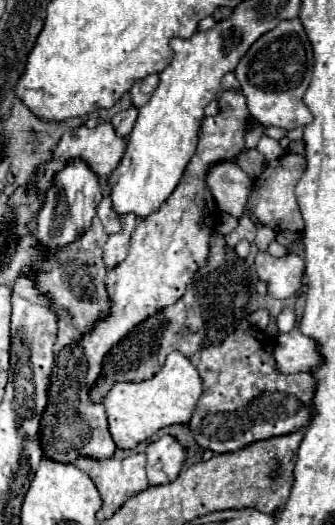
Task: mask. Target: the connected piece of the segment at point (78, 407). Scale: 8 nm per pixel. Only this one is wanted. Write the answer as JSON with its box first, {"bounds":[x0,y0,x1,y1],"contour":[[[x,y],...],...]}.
{"bounds":[41,90,251,464],"contour":[[[241,90],[221,92],[219,106],[221,112],[217,116],[203,120],[195,156],[189,160],[177,188],[159,210],[139,220],[131,236],[127,258],[107,272],[107,292],[113,302],[109,316],[97,322],[93,332],[83,336],[79,344],[63,348],[57,356],[57,366],[51,376],[49,404],[41,420],[43,452],[51,460],[67,464],[77,456],[95,456],[97,460],[105,460],[115,454],[117,446],[107,428],[105,408],[103,404],[93,404],[89,400],[89,390],[99,378],[103,356],[145,318],[175,304],[183,296],[193,274],[207,262],[211,228],[217,222],[219,210],[207,188],[205,174],[209,164],[229,160],[245,150],[243,134],[251,116]]]}

